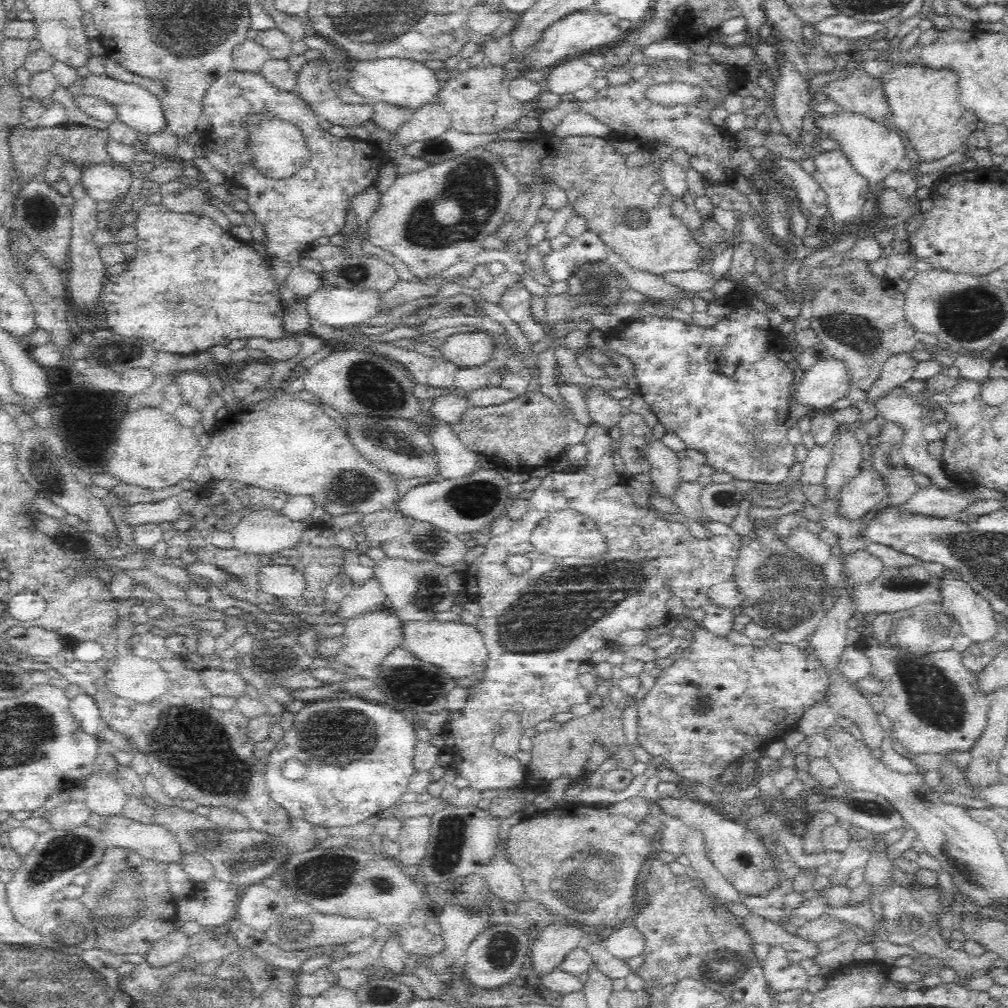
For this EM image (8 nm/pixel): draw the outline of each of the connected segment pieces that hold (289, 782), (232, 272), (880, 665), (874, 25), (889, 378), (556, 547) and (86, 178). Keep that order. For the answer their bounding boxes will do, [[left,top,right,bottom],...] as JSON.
[[263,696,415,828],[101,203,290,355],[856,635,990,755],[816,13,886,41],[864,354,917,402],[529,509,604,558],[82,160,135,202]]

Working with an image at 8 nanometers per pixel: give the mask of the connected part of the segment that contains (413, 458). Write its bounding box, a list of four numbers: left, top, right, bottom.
[344,416,438,480]

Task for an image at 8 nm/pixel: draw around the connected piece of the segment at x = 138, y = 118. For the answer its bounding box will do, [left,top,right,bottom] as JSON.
[75,74,169,135]

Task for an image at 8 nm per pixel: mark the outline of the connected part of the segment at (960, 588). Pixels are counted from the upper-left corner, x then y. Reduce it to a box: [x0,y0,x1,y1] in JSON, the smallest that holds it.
[940,572,1000,643]

